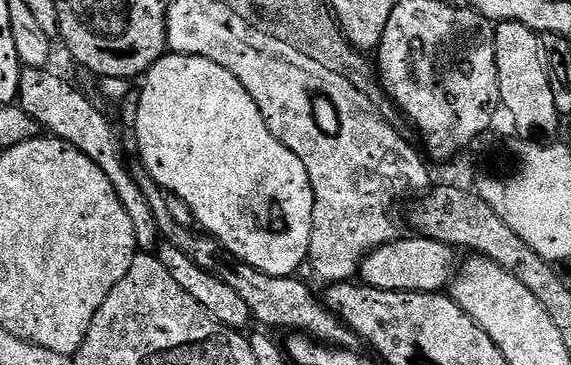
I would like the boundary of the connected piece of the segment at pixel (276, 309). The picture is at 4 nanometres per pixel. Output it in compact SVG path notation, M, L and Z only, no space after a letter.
M136 167L133 175L141 194L145 194L149 207L153 209L153 218L157 218L160 237L177 250L182 250L193 262L197 262L197 266L201 266L201 270L221 278L221 282L225 282L225 286L233 286L233 290L237 290L240 298L245 298L245 306L249 306L252 317L258 323L260 320L264 324L260 324L264 329L280 328L283 334L302 334L311 337L312 340L319 340L323 344L333 344L336 348L358 349L360 347L360 336L342 318L330 312L317 292L315 296L314 290L305 281L299 280L300 278L295 276L270 276L249 266L243 260L235 259L225 251L223 245L214 236L196 230L190 223L188 223L189 225L182 224L175 217L168 193L163 191L146 168Z

